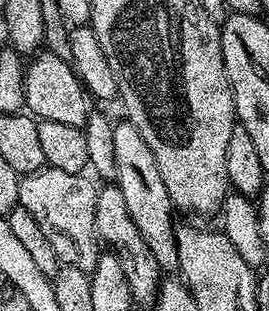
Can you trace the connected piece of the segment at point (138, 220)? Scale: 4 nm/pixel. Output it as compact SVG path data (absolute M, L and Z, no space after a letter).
M122 119L112 131L112 152L116 154L116 175L113 180L124 194L124 204L128 206L128 215L132 215L132 223L136 223L136 231L140 231L144 243L148 243L148 251L152 251L159 270L177 270L176 213L170 203L168 187L164 187L164 179L160 179L160 167L156 167L152 147L144 143L144 135L136 131L129 119Z

